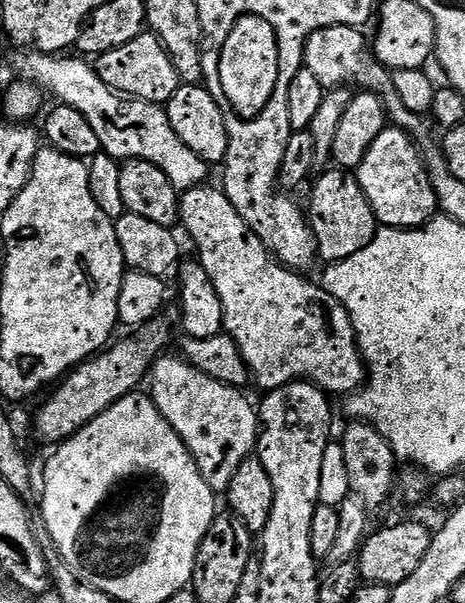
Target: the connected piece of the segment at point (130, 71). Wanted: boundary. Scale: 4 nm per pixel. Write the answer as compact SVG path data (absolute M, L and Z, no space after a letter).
M142 33L135 37L135 41L119 45L119 49L111 49L111 53L96 56L95 70L110 91L131 99L141 99L145 103L168 104L169 98L182 86L179 73L175 73L175 65L171 65L171 57L152 33Z

